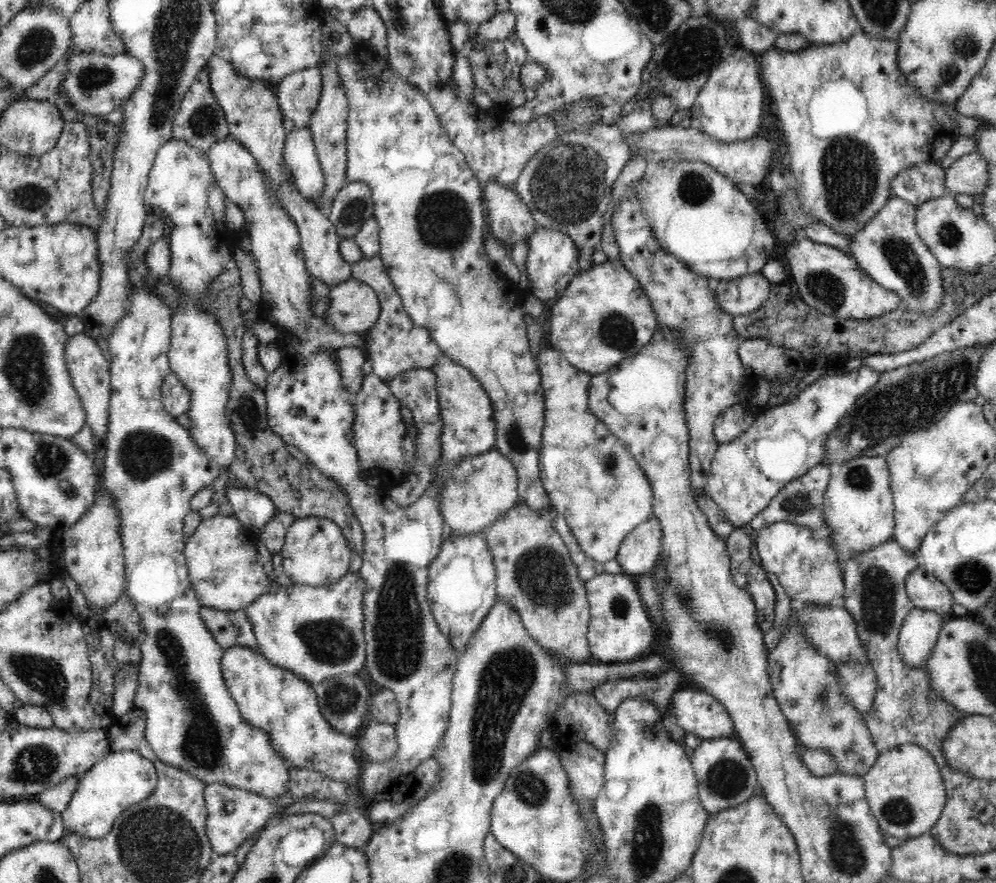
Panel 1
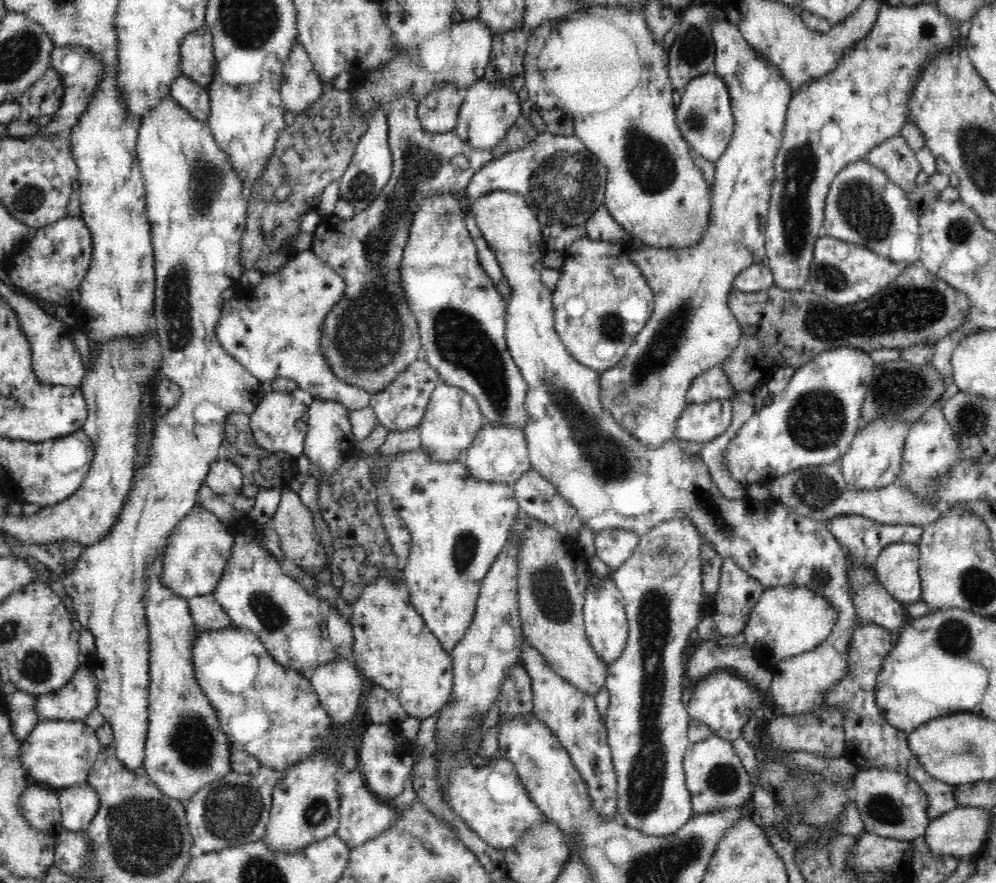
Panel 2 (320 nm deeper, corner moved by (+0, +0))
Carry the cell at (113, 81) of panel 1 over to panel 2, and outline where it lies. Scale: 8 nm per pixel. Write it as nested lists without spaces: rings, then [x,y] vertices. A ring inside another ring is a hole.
[[[48,67],[40,79],[18,96],[16,101],[21,106],[19,118],[29,120],[53,115],[60,108],[63,94],[64,85],[60,75],[52,67]]]

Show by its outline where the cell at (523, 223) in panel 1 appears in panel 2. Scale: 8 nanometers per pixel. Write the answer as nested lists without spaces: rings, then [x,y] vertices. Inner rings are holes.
[[[510,191],[486,193],[472,204],[471,210],[480,232],[504,271],[510,290],[505,339],[513,361],[528,384],[525,398],[527,419],[523,431],[532,467],[539,469],[545,480],[570,501],[574,510],[578,511],[581,523],[593,533],[615,528],[643,535],[668,520],[690,517],[704,543],[712,543],[722,558],[732,559],[764,588],[795,584],[812,589],[816,595],[823,596],[838,611],[838,624],[834,625],[830,636],[821,642],[818,648],[781,660],[775,666],[772,670],[770,694],[778,712],[787,715],[811,713],[826,705],[825,692],[842,680],[848,672],[849,652],[846,652],[846,646],[836,646],[836,638],[850,634],[852,628],[860,624],[847,577],[847,556],[836,537],[829,531],[828,523],[800,516],[794,509],[784,507],[784,504],[774,497],[755,504],[750,502],[749,497],[730,500],[722,495],[701,457],[686,453],[678,445],[678,439],[669,440],[657,447],[646,447],[640,439],[618,424],[614,415],[602,406],[601,374],[572,357],[555,330],[552,291],[541,280],[546,244],[542,238],[543,226],[536,213],[530,209],[522,195]]]

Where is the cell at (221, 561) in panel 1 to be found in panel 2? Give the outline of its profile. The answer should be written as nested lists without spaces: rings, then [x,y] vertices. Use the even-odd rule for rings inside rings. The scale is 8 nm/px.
[[[197,502],[195,507],[170,533],[163,551],[161,583],[184,599],[213,594],[233,549],[234,537],[232,531],[232,525],[227,525],[216,514],[208,511]]]

